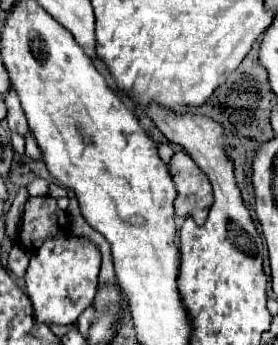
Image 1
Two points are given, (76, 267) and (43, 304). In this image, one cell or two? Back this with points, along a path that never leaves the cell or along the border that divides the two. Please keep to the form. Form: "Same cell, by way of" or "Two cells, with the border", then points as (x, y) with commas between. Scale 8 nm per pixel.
Same cell, by way of (71, 277), (53, 291), (42, 295)

